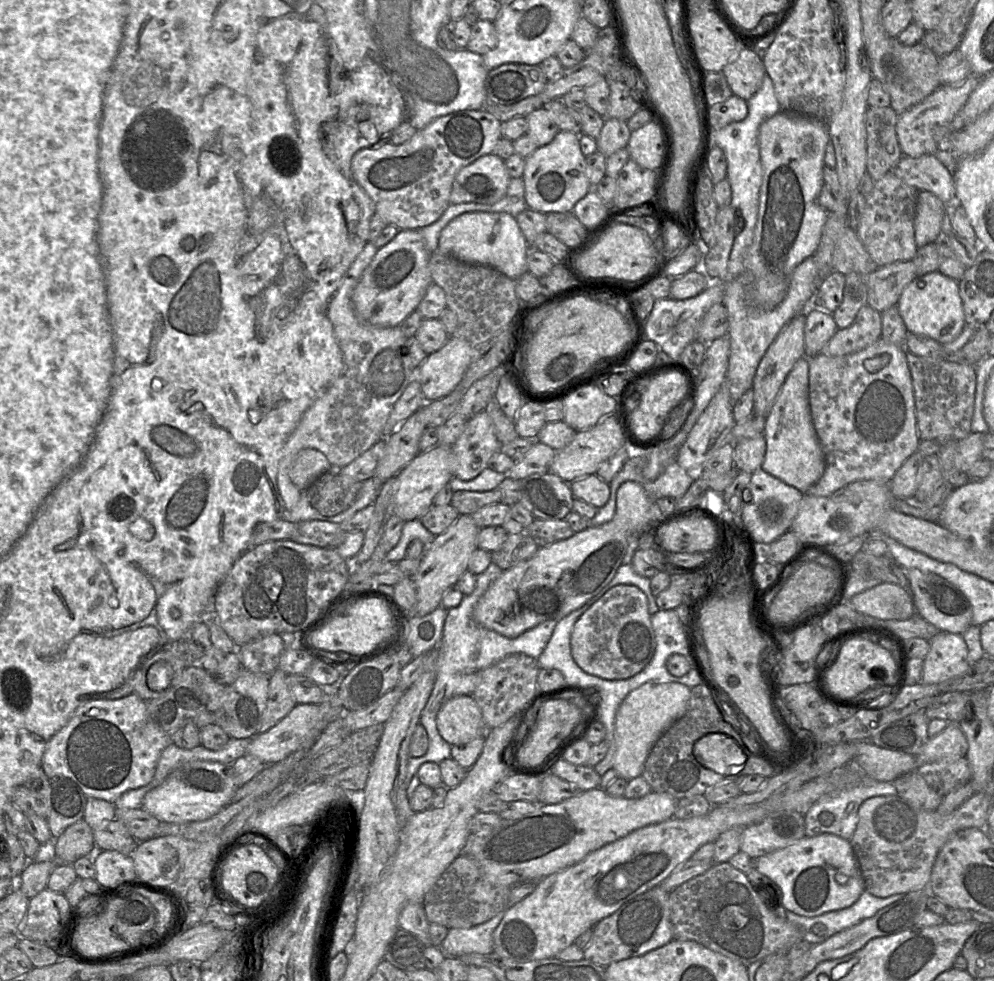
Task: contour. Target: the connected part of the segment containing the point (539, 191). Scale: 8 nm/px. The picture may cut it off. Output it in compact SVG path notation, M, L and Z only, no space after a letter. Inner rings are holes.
M559 130L550 143L538 147L525 158L522 179L528 208L544 214L572 212L577 201L592 189L587 177L585 156L579 145L579 135Z

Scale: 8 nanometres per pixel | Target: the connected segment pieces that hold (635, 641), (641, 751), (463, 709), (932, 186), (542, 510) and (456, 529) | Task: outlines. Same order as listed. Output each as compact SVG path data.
M633 585L608 590L575 623L570 647L575 663L586 673L606 679L627 679L652 660L656 642L645 594Z
M645 683L631 691L621 702L615 718L616 752L613 769L625 780L640 776L655 742L688 709L691 688L676 683Z
M471 695L446 701L437 713L436 724L439 734L450 745L466 744L487 731L481 710Z
M936 153L920 157L903 156L892 172L919 191L933 193L948 207L955 203L953 173L936 158Z
M550 471L520 480L520 491L519 503L536 519L562 520L573 511L569 483Z
M459 515L443 534L436 536L434 541L425 547L416 574L409 577L417 590L417 603L412 616L425 616L441 606L445 591L456 584L463 573L468 570L469 559L477 549L476 539L479 530L471 515Z

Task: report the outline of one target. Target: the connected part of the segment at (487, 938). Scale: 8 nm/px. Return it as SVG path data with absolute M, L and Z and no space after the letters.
M502 911L490 920L470 928L449 929L440 949L449 957L493 952L493 933L504 913L505 911Z

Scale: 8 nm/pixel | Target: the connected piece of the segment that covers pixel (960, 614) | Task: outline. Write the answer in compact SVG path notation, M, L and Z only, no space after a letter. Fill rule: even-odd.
M905 569L915 612L940 632L963 634L972 625L972 607L966 596L943 577L919 569Z

